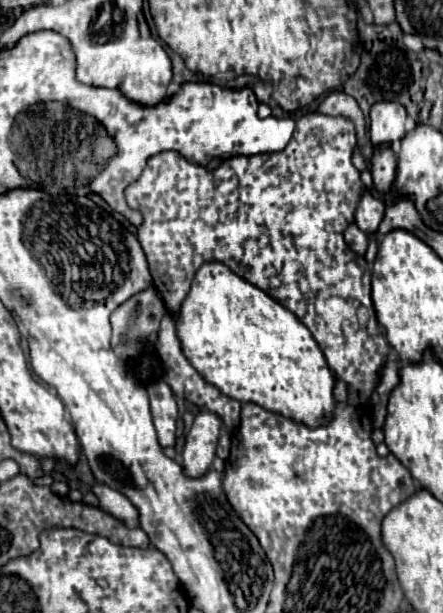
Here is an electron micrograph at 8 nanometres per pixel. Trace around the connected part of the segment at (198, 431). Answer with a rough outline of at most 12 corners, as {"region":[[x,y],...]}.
{"region":[[195,415],[183,447],[185,475],[201,477],[215,459],[221,419]]}

